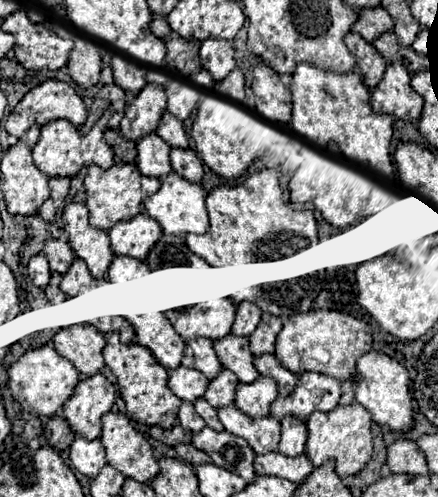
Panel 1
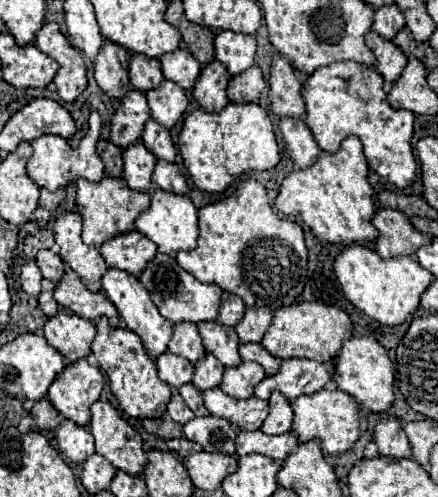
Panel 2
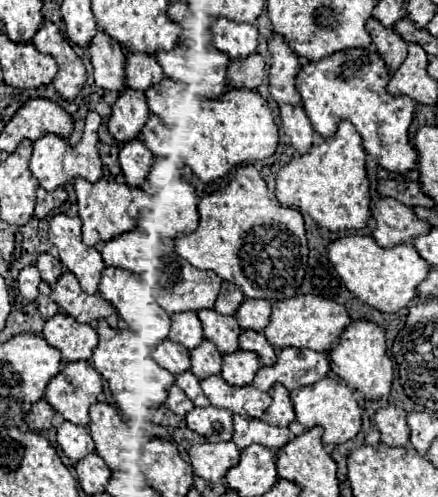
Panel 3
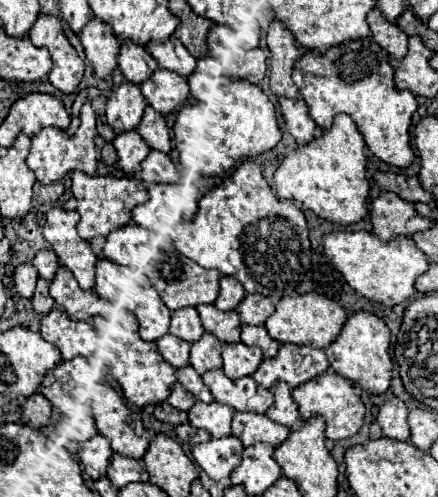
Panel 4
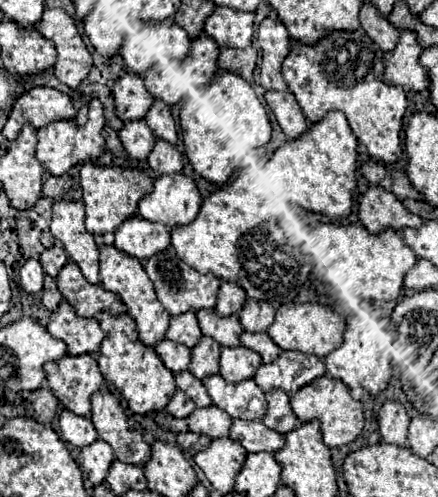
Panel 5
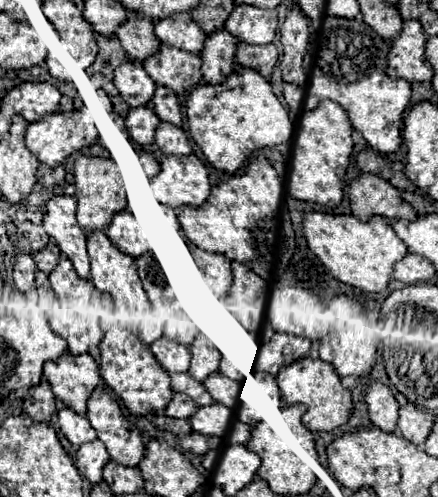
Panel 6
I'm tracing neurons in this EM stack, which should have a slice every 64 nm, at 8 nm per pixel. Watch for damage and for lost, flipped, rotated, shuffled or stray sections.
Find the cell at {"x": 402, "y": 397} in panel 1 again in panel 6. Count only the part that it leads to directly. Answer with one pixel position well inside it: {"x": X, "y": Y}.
{"x": 352, "y": 346}

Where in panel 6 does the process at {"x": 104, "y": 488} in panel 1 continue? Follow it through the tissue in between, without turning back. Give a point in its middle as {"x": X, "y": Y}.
{"x": 91, "y": 457}

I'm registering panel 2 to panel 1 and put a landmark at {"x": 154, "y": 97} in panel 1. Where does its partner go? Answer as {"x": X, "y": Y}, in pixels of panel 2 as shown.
{"x": 141, "y": 112}

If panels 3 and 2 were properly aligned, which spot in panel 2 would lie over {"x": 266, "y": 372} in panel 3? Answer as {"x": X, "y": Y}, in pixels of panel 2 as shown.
{"x": 265, "y": 378}

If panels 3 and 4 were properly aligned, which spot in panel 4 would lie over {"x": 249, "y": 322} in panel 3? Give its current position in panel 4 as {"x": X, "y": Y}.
{"x": 251, "y": 322}

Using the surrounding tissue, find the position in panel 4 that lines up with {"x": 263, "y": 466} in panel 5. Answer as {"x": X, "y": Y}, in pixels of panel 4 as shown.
{"x": 262, "y": 455}

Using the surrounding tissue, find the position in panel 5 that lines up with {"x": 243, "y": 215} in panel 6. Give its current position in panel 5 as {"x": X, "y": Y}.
{"x": 229, "y": 223}

